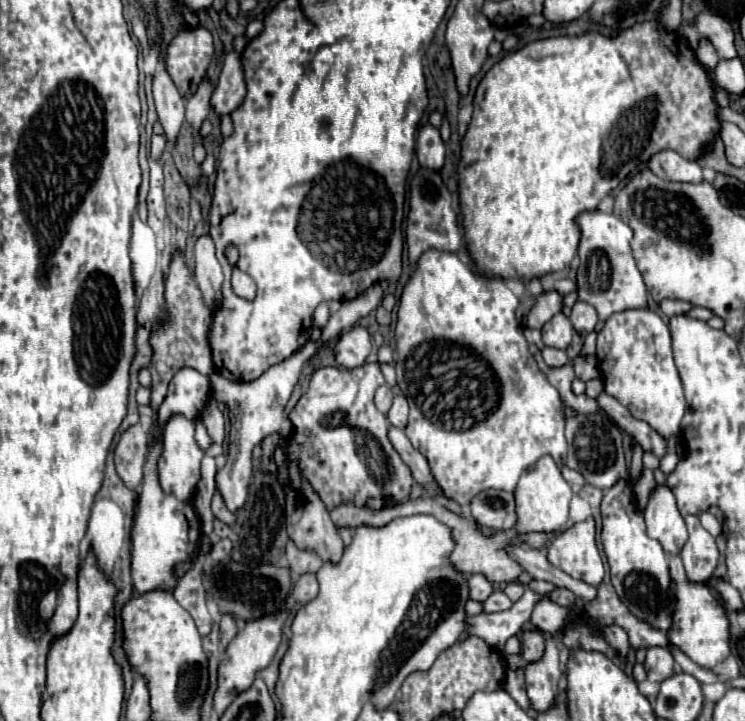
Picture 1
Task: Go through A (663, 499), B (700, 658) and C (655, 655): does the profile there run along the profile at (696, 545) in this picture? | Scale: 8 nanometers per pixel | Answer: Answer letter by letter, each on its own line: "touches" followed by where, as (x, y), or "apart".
A: touches (687, 534)
B: touches (686, 572)
C: apart

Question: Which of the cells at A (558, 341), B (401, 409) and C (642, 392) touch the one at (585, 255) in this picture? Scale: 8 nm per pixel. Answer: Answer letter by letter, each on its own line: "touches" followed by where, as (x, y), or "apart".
A: apart
B: apart
C: touches (627, 309)

